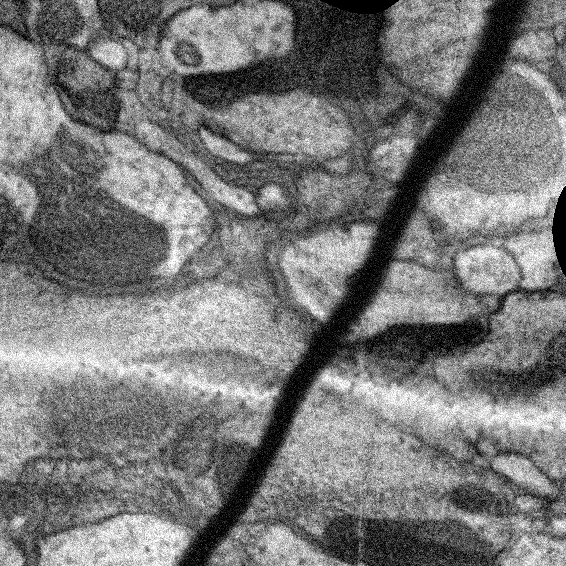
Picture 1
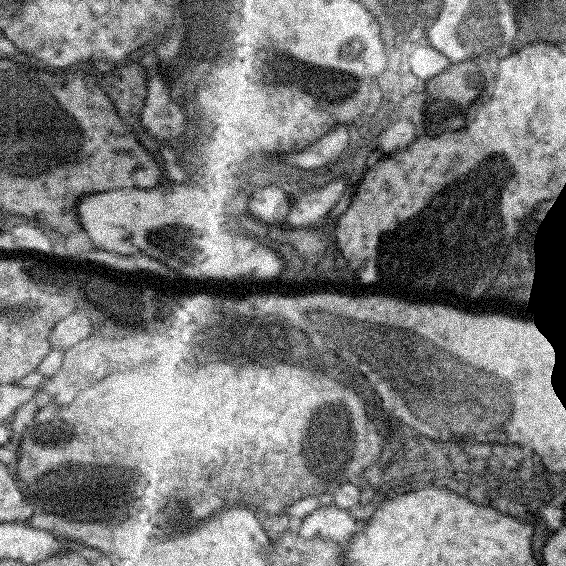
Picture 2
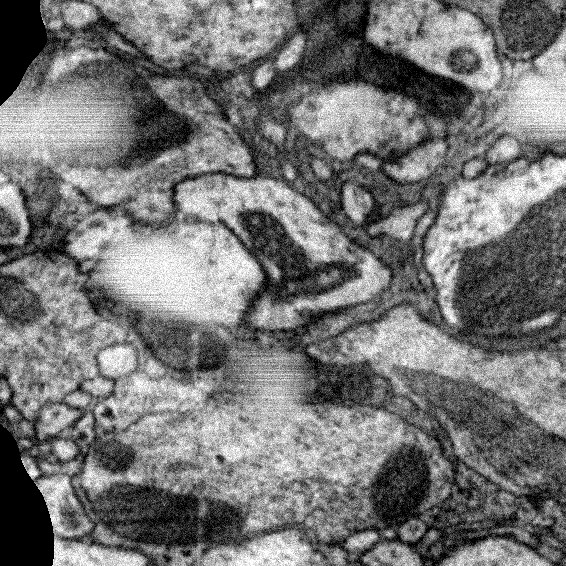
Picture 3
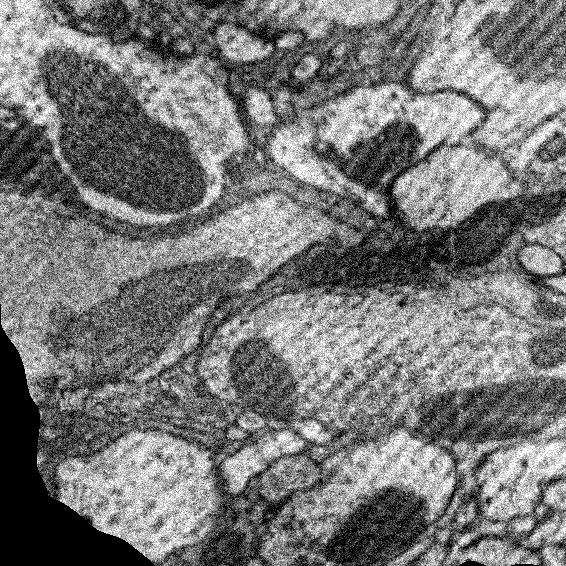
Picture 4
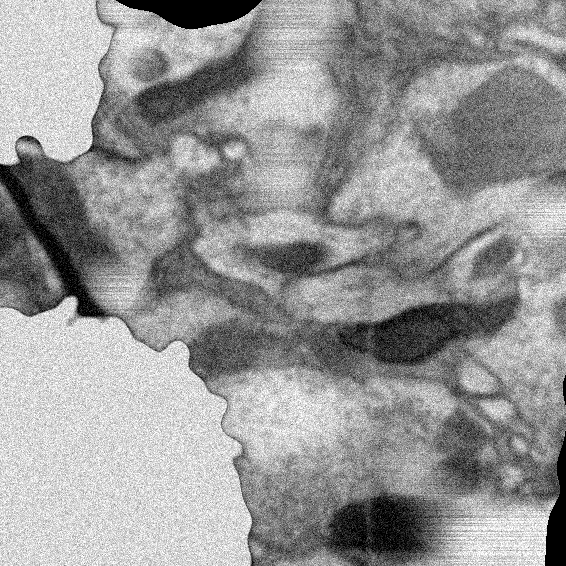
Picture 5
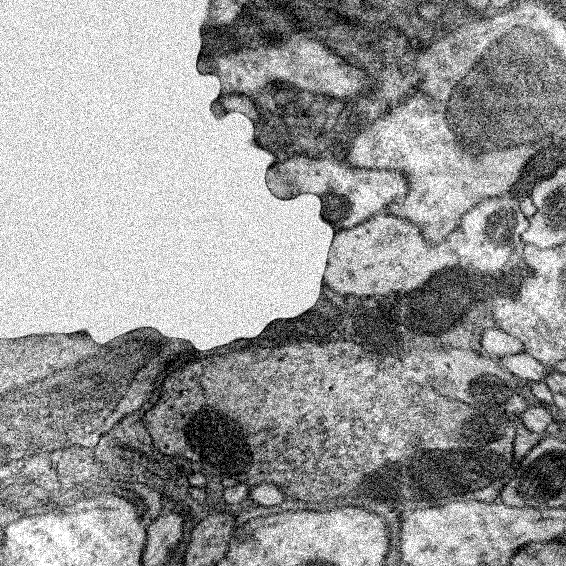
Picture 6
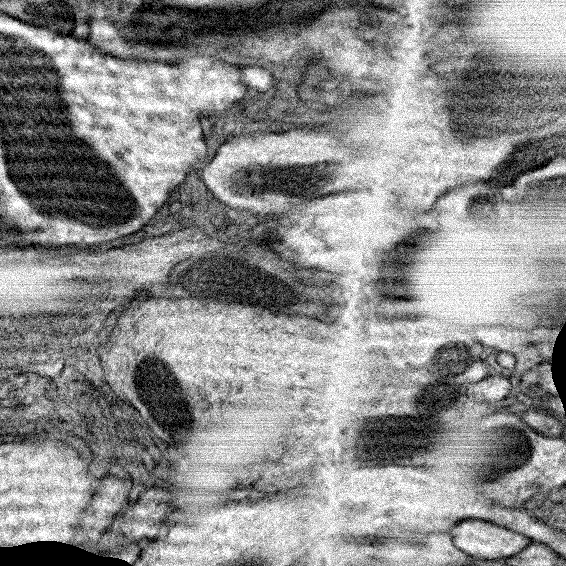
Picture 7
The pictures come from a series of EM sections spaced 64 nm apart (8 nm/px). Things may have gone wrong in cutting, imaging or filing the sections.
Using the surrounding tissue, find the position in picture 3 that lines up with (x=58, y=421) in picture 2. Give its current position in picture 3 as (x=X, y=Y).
(x=112, y=444)

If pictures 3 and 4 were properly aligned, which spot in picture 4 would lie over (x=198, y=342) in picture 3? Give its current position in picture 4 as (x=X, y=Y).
(x=449, y=241)

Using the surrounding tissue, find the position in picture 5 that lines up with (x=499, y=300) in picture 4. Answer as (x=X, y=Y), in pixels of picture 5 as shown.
(x=416, y=407)

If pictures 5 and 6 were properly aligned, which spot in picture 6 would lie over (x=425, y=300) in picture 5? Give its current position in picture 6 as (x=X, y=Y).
(x=447, y=263)

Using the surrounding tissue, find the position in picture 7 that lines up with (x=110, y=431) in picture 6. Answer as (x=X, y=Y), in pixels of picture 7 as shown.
(x=75, y=363)

